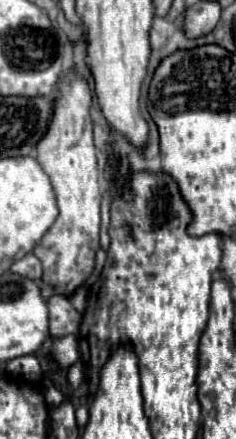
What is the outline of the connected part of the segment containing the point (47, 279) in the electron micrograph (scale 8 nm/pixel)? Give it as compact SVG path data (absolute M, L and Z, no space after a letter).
M75 77L71 85L59 83L61 97L55 99L55 109L51 117L49 131L37 143L37 161L43 171L49 175L57 205L59 217L43 239L35 245L35 257L43 265L41 277L41 295L45 301L53 295L71 297L77 287L81 287L91 271L95 269L95 251L99 251L99 227L101 227L101 191L103 181L97 163L97 151L93 145L93 123L89 117L91 93L89 85Z

